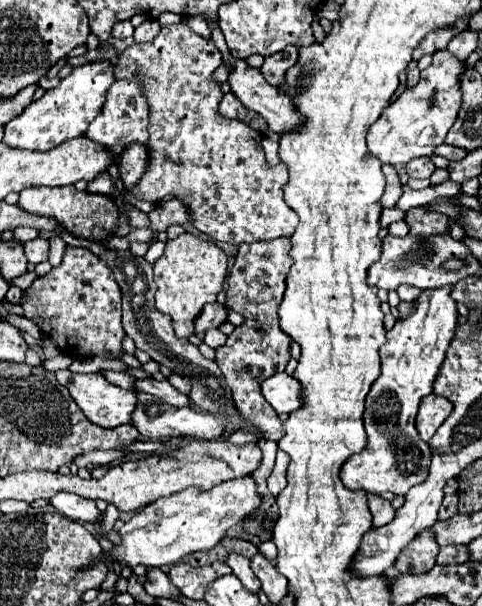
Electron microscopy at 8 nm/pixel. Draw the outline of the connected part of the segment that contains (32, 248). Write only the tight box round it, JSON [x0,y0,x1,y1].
[24,237,50,263]

